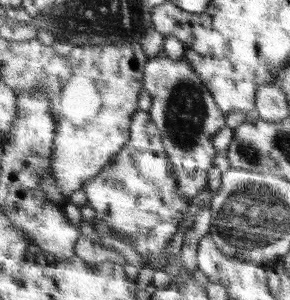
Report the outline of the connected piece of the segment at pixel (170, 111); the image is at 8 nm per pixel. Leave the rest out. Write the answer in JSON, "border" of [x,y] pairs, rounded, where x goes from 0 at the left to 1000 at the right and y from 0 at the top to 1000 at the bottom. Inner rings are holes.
{"border":[[[555,180],[507,200],[493,243],[497,297],[524,337],[510,373],[548,427],[562,490],[593,543],[610,637],[624,643],[624,663],[672,670],[707,630],[717,573],[738,557],[734,527],[748,510],[731,470],[738,450],[779,420],[779,390],[638,193],[600,203]]]}

